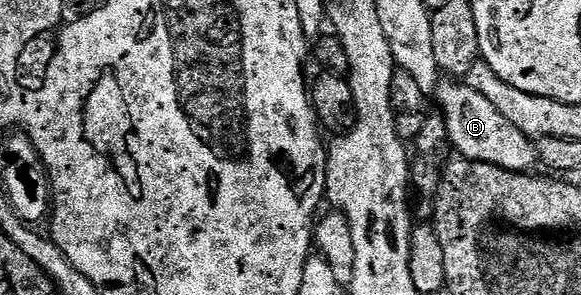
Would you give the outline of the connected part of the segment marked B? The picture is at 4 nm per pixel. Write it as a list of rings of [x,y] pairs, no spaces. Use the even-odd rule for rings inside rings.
[[[453,78],[442,79],[437,88],[437,104],[440,115],[445,121],[449,131],[449,142],[454,149],[457,148],[462,157],[467,160],[478,160],[484,164],[494,164],[512,172],[529,172],[535,164],[535,144],[530,137],[523,134],[479,90],[473,88],[472,83],[458,82]]]

